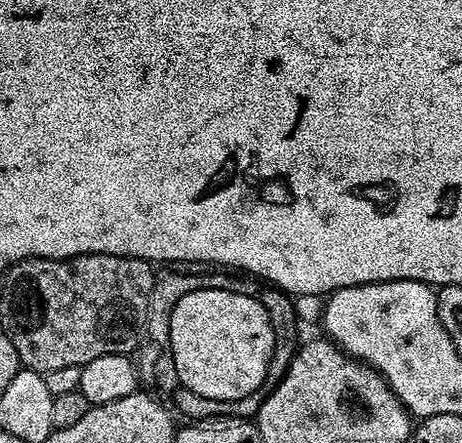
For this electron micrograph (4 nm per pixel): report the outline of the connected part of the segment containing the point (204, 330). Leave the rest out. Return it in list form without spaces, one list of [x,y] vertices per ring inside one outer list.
[[[193,290],[189,294],[185,294],[185,298],[181,298],[181,302],[177,302],[177,306],[173,306],[173,314],[169,318],[169,342],[173,350],[174,372],[184,389],[199,394],[201,398],[236,400],[253,394],[265,382],[265,374],[269,370],[269,362],[273,358],[273,350],[275,349],[275,327],[265,310],[265,306],[261,306],[261,302],[257,298],[237,294],[233,290]]]

